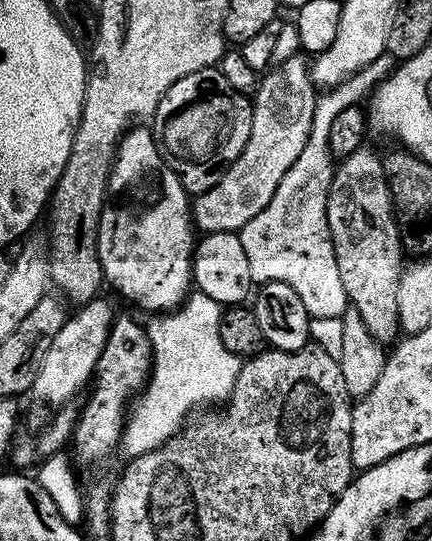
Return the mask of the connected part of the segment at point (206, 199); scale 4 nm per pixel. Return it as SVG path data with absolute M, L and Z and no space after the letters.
M302 55L285 59L261 74L258 88L252 94L252 131L248 135L248 143L244 143L244 151L240 151L238 158L226 168L226 174L208 191L193 198L192 224L195 230L203 234L238 233L250 219L267 207L284 173L295 163L312 130L316 86L314 78L310 76L310 65L305 59Z

